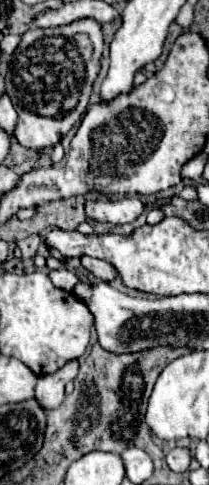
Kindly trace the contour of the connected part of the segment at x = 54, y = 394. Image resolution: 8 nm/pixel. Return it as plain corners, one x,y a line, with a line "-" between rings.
70,360
58,372
38,378
36,398
38,398
38,402
42,402
42,406
46,406
46,410
52,410
64,402
64,386
66,386
66,382
70,382
78,376
78,368
80,368
80,362

